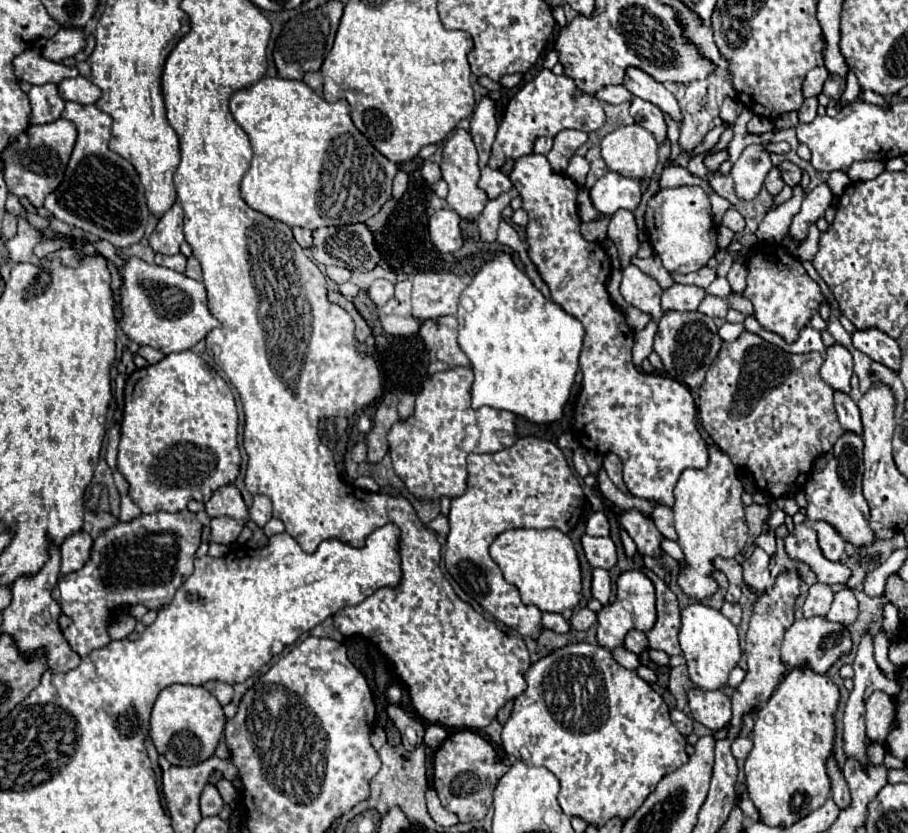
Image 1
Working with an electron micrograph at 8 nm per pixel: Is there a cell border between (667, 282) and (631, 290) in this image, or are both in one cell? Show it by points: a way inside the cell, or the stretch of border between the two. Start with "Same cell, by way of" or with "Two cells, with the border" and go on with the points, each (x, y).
Two cells, with the border (632, 263), (646, 273), (646, 275), (656, 279), (663, 290)

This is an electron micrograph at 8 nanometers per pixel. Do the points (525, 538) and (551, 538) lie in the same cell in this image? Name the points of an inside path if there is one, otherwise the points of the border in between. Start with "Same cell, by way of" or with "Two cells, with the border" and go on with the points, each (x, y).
Same cell, by way of (538, 543)

